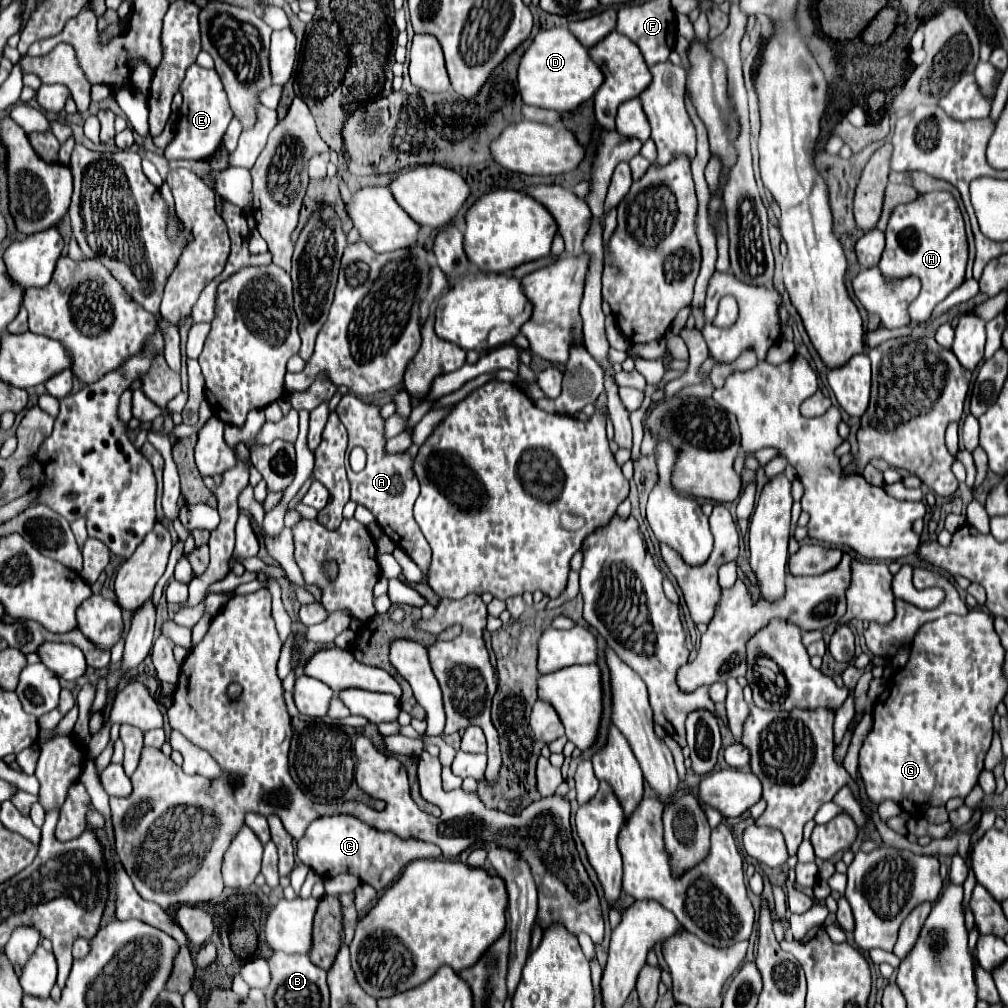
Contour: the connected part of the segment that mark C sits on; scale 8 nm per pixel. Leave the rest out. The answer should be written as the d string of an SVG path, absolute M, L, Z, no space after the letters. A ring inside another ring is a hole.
M322 816L314 820L306 834L296 842L298 860L310 866L322 878L348 872L378 892L390 888L410 862L420 858L438 858L440 854L442 852L434 844L426 844L414 838L400 838L392 832L380 832L354 816Z

